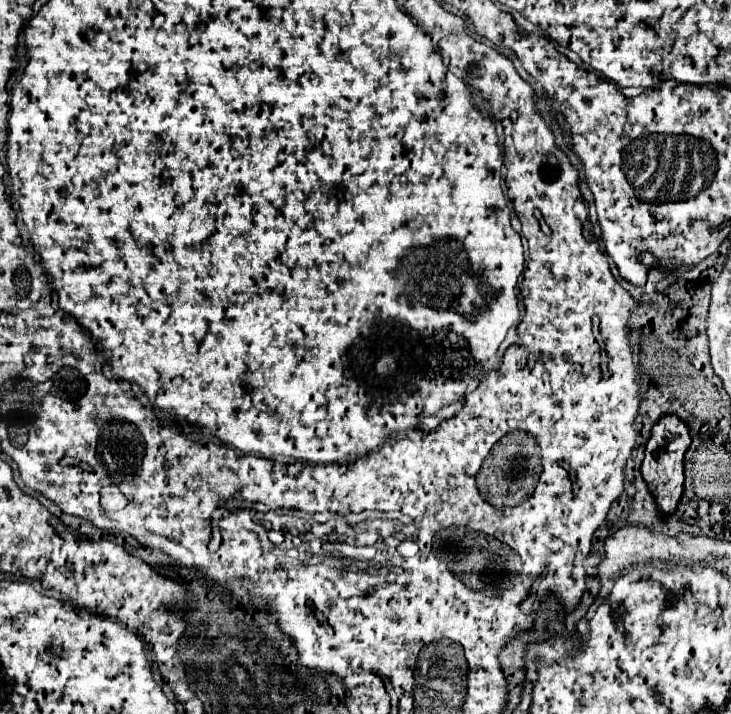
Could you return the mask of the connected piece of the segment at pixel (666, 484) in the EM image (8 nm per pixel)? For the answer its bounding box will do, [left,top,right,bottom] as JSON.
[640,415,690,517]

